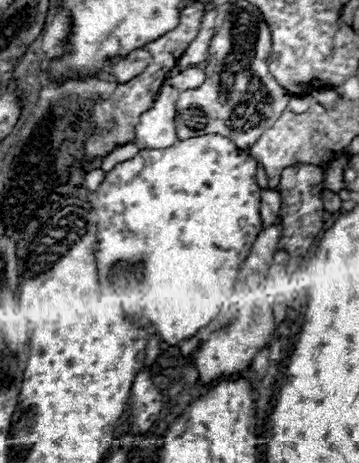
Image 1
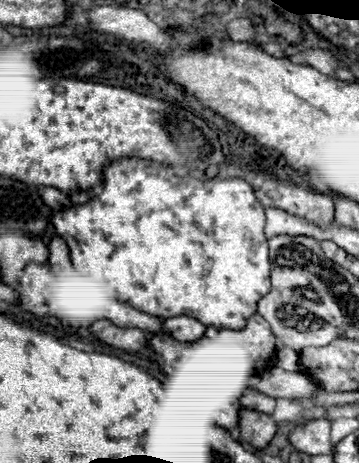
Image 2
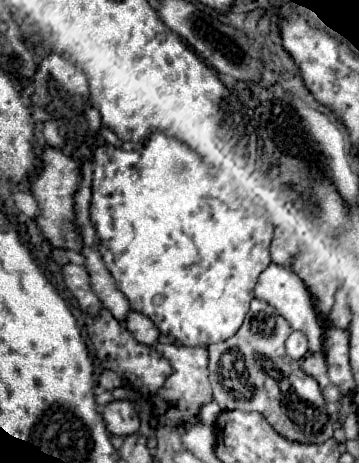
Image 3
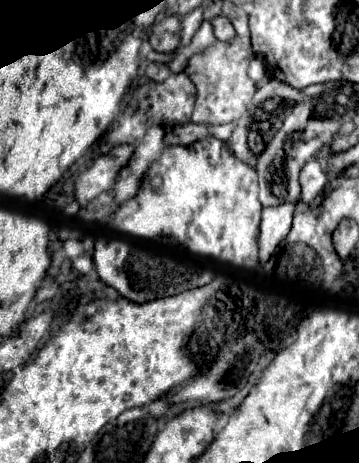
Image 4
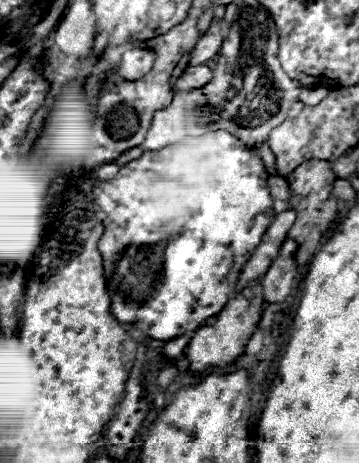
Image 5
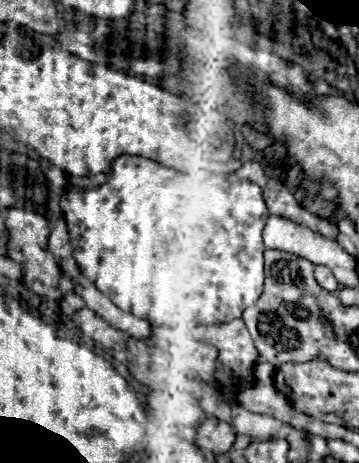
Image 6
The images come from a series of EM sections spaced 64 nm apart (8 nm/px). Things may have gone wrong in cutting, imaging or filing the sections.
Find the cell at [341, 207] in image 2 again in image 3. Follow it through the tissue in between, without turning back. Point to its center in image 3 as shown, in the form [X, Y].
[339, 318]

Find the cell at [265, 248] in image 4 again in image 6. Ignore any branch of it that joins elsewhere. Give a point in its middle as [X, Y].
[279, 234]

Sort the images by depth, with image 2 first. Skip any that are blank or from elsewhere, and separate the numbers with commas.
2, 6, 3, 1, 5, 4

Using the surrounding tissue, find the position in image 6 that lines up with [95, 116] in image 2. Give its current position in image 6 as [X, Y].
[123, 110]

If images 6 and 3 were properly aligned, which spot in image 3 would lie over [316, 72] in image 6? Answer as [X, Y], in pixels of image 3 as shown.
[357, 143]

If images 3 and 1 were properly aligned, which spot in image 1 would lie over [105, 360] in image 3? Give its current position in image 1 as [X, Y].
[316, 227]

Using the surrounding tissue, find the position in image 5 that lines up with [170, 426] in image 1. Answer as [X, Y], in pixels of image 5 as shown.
[159, 428]

